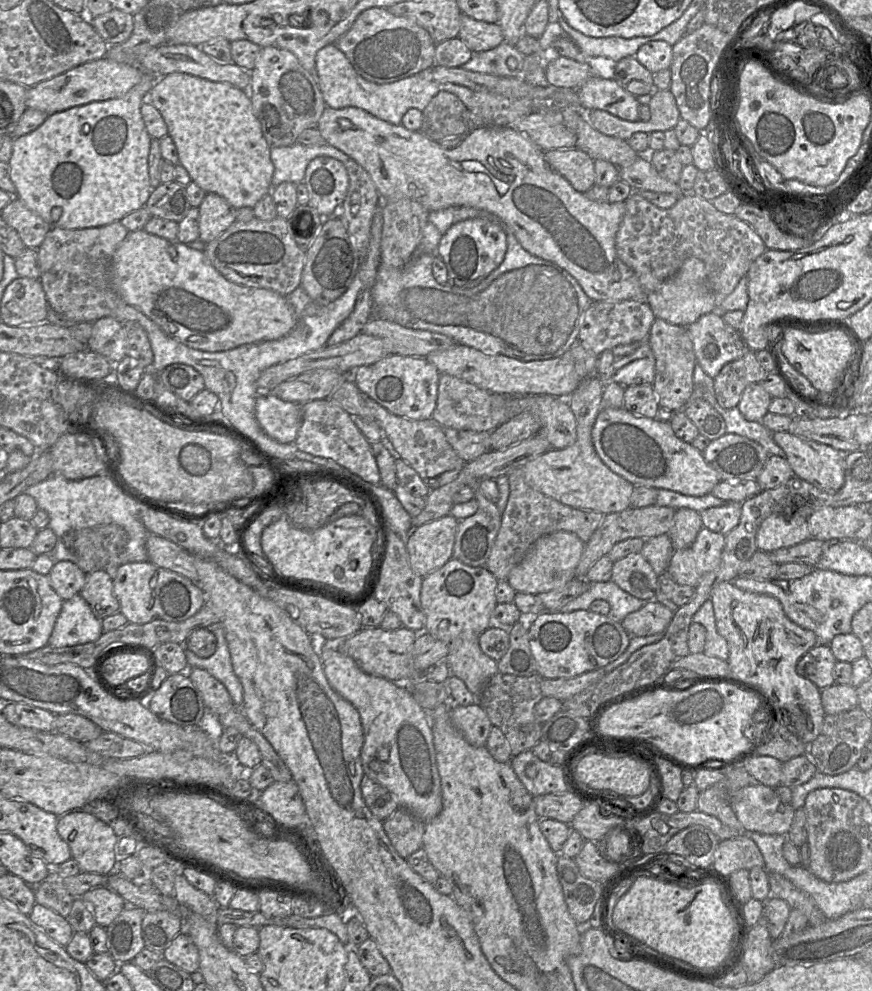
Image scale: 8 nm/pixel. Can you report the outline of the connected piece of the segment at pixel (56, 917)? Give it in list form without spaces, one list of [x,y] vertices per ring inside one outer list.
[[[35,903],[31,913],[28,915],[30,920],[48,937],[63,947],[70,942],[74,930],[68,920],[53,910]]]

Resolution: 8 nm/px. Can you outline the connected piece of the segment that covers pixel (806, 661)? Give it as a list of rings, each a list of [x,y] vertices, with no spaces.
[[[818,643],[799,659],[796,672],[822,690],[835,683],[833,670],[836,661],[829,645]]]

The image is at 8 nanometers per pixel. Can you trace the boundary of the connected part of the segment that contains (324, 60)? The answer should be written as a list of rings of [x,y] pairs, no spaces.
[[[334,44],[320,49],[315,58],[317,69],[317,84],[321,90],[327,107],[341,109],[346,107],[361,108],[375,117],[394,125],[400,125],[404,114],[415,108],[424,110],[432,98],[440,91],[456,95],[466,107],[474,91],[453,83],[439,83],[433,79],[432,70],[424,70],[410,77],[387,84],[377,84],[364,79],[353,68],[343,52]]]

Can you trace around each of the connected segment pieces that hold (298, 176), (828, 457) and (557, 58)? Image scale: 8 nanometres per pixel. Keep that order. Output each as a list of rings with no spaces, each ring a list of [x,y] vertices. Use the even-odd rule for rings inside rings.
[[[296,143],[292,146],[271,148],[270,158],[274,165],[272,187],[283,182],[302,183],[308,164],[319,156],[329,156],[342,163],[350,160],[348,155],[328,144],[305,146]]]
[[[774,432],[774,441],[784,450],[795,476],[813,484],[828,493],[838,491],[845,481],[845,456],[850,452],[840,452],[833,447],[787,432]]]
[[[553,55],[546,60],[546,80],[558,88],[577,90],[593,74],[589,62],[578,62],[561,55]]]

